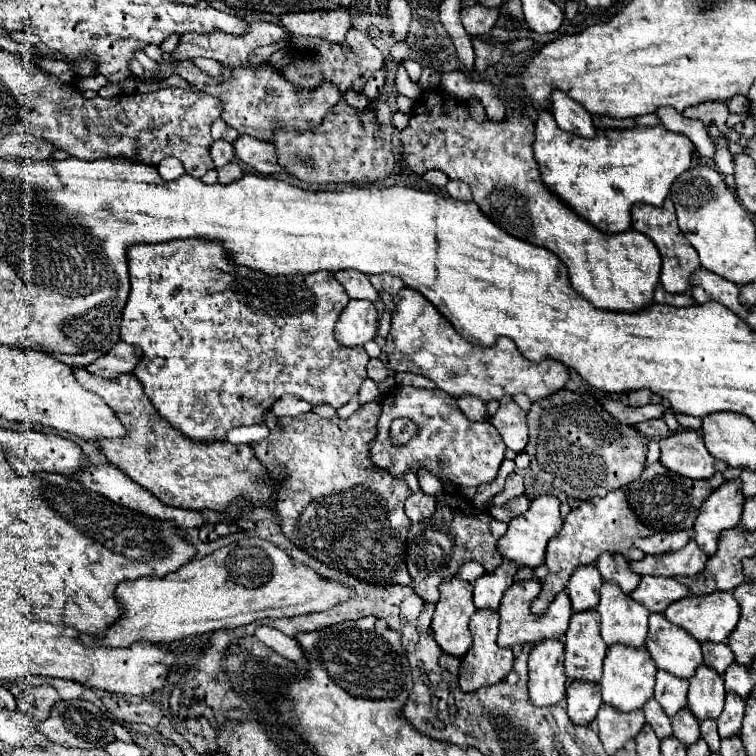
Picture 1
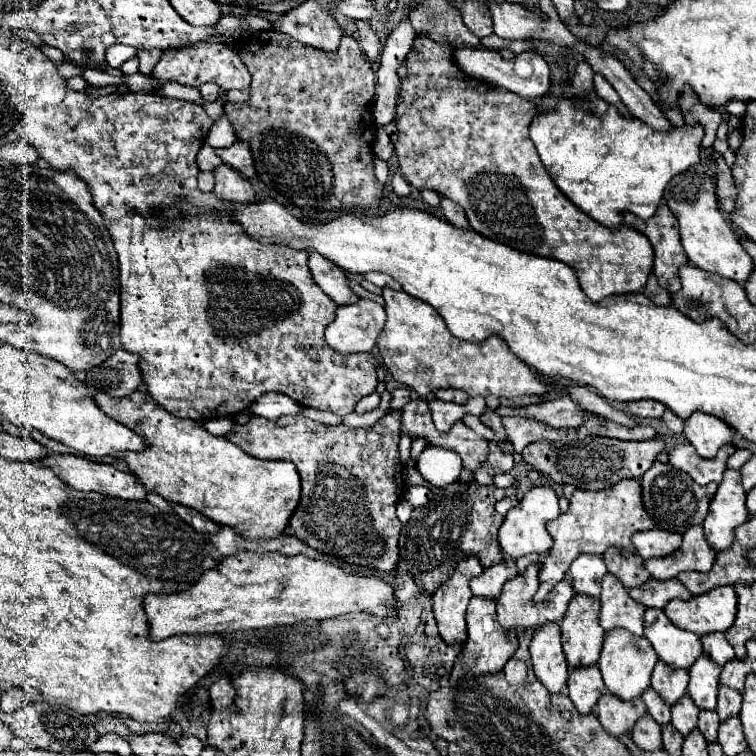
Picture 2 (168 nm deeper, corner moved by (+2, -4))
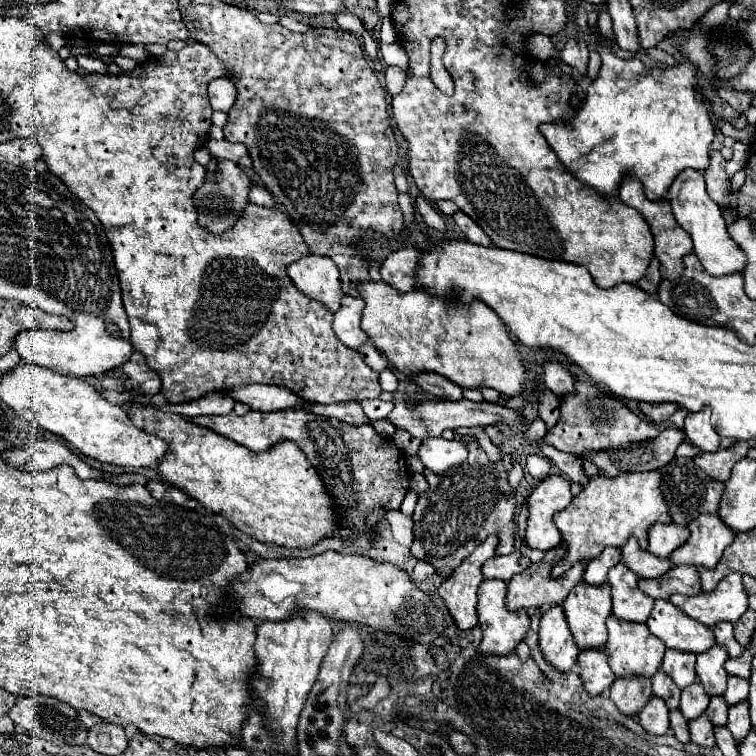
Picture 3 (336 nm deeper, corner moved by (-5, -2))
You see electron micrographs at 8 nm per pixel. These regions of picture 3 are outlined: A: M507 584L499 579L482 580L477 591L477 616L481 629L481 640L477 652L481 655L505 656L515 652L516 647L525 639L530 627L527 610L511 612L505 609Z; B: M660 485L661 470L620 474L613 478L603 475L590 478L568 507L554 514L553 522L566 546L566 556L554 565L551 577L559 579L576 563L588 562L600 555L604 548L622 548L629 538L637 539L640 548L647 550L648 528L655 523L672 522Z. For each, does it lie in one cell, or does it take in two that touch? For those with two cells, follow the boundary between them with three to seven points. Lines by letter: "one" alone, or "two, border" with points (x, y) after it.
A: one
B: one

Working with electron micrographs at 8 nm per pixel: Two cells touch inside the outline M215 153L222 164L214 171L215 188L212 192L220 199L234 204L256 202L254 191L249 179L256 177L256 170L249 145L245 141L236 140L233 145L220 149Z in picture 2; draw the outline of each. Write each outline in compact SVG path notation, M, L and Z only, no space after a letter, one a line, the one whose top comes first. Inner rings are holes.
M236 140L233 145L220 149L215 148L215 153L221 159L222 164L235 169L246 178L256 177L256 170L249 145L245 141Z
M221 164L214 171L215 188L212 192L220 199L226 199L234 204L249 204L256 202L254 191L249 179L240 175L235 169Z

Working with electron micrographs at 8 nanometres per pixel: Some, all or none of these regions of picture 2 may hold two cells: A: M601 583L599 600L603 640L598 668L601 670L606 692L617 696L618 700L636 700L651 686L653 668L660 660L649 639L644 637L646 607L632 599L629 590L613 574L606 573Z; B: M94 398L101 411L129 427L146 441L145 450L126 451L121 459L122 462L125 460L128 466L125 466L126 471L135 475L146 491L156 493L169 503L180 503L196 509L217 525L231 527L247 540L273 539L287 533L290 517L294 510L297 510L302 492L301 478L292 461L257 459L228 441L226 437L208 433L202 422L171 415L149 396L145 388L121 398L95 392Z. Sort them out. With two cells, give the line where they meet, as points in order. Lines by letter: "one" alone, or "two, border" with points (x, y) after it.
A: two, border (603, 632), (610, 631), (613, 628), (624, 628), (635, 635), (643, 636)
B: one

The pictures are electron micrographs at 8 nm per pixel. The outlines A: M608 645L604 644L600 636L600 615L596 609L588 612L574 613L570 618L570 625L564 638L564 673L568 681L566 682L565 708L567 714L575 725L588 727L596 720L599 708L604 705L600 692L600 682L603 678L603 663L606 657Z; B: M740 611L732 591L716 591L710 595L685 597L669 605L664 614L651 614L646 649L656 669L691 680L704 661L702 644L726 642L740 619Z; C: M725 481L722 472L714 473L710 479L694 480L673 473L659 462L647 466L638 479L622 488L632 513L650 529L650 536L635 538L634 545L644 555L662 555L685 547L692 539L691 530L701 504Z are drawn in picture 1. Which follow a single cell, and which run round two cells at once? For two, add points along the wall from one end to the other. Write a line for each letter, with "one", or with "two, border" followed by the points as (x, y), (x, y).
A: two, border (568, 680), (588, 680), (591, 683), (599, 683)
B: two, border (664, 613), (671, 622), (686, 630), (701, 644)
C: two, border (690, 531), (683, 529), (650, 534)

